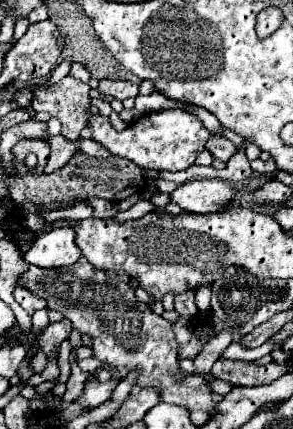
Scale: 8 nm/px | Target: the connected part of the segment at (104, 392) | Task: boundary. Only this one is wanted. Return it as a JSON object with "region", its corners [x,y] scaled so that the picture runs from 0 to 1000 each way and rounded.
{"region":[[[314,869],[314,874],[300,879],[300,888],[287,893],[287,921],[266,925],[259,939],[273,939],[280,949],[321,953],[321,949],[334,949],[341,939],[355,939],[362,930],[375,930],[389,902],[396,902],[396,888],[389,888],[389,883],[375,883],[375,888],[362,888],[362,893],[334,893],[328,874]]]}

